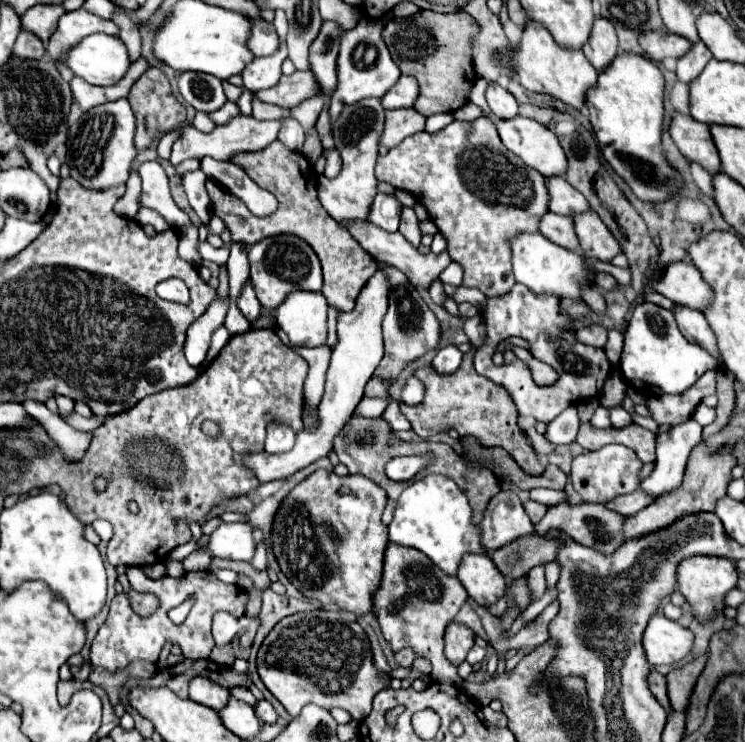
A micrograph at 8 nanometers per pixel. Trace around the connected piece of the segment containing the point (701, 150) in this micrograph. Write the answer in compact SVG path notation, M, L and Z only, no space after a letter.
M674 112L668 128L674 144L678 150L692 162L698 162L702 168L706 168L710 174L720 172L720 160L718 150L714 148L710 126L694 120L692 116Z

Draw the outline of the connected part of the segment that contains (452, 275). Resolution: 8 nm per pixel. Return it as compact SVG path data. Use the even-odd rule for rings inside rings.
M450 262L448 268L440 274L440 280L446 284L452 284L452 286L462 284L462 266L456 262Z

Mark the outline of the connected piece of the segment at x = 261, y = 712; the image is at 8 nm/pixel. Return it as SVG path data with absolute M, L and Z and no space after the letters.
M260 700L260 702L258 702L258 706L256 706L256 714L258 714L258 718L264 720L266 724L274 724L274 722L278 720L278 714L276 714L274 706L272 706L270 702L266 702L266 700Z

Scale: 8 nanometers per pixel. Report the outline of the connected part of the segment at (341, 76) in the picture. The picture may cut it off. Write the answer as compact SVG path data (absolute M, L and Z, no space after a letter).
M360 20L358 28L340 34L340 56L338 56L338 86L330 100L330 118L342 112L344 106L354 104L362 98L382 98L400 78L398 66L392 62L386 44L382 44L382 22Z

